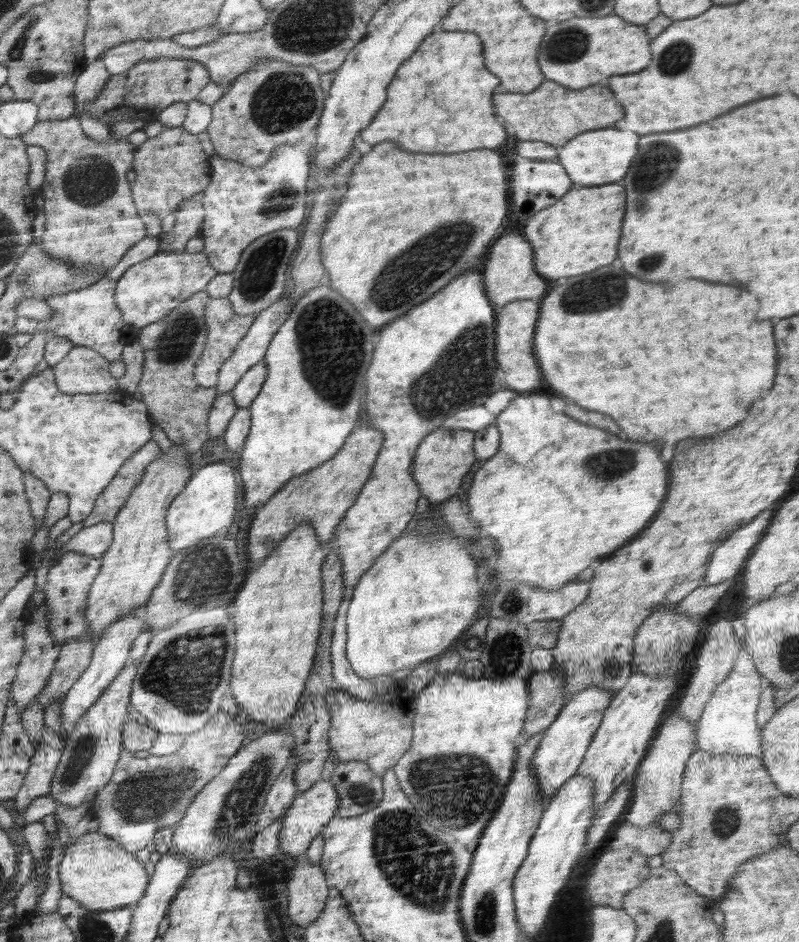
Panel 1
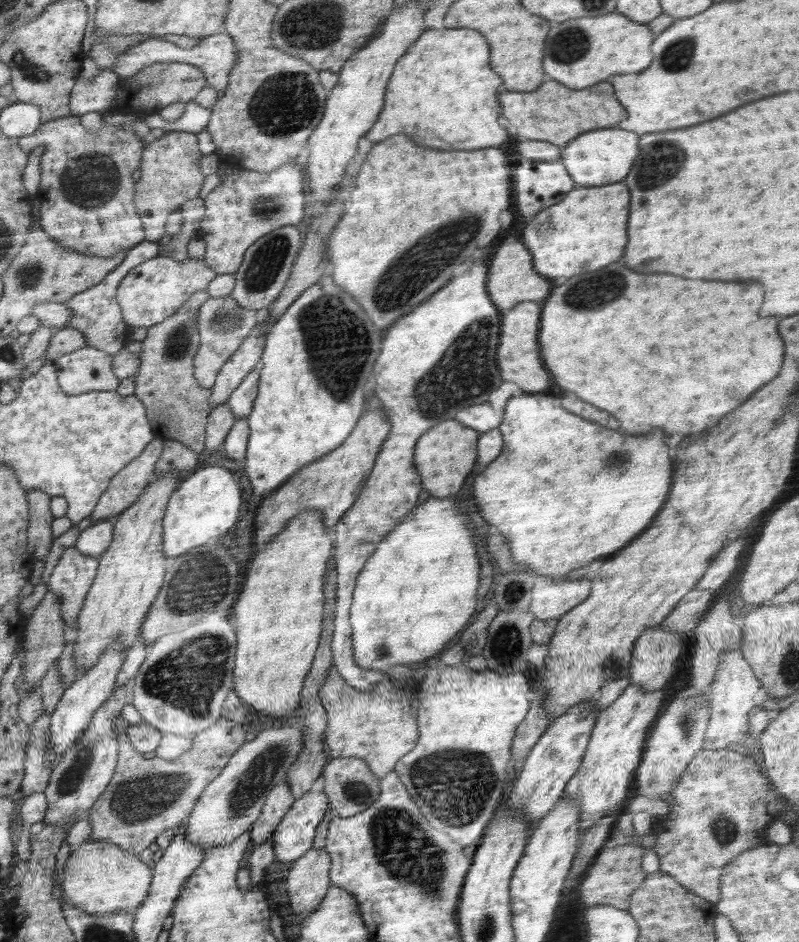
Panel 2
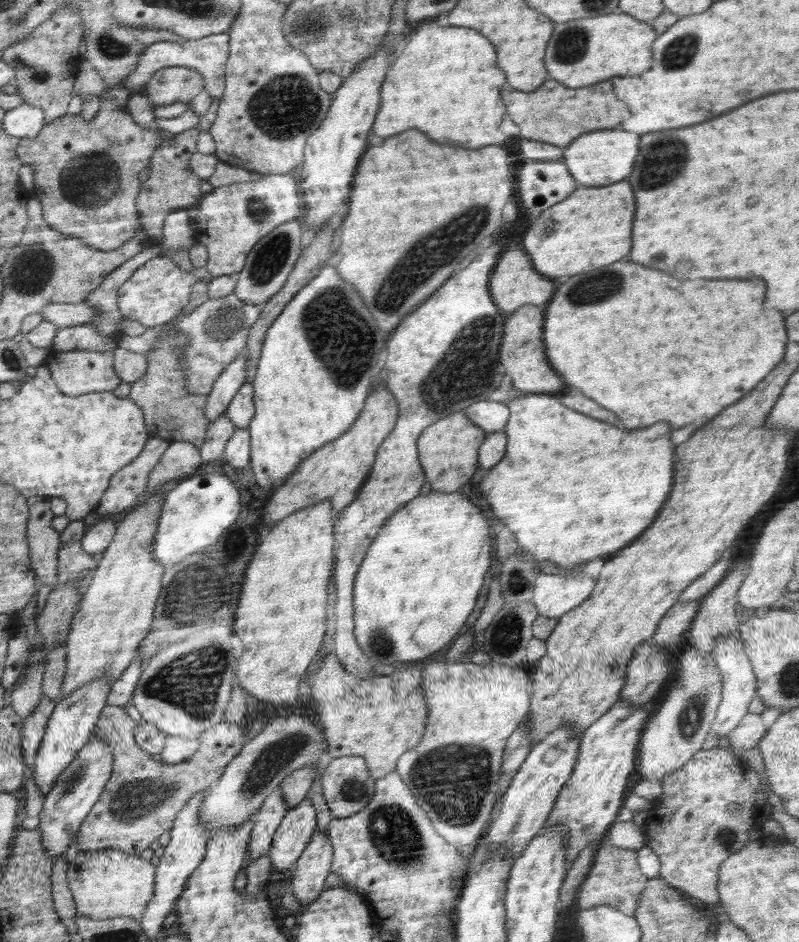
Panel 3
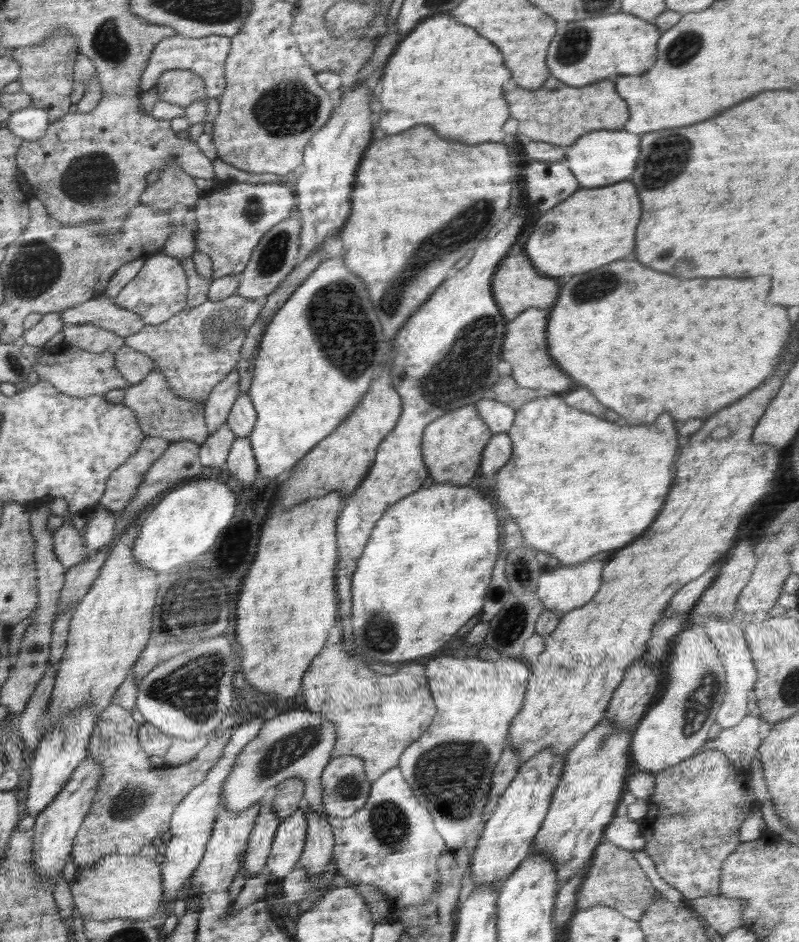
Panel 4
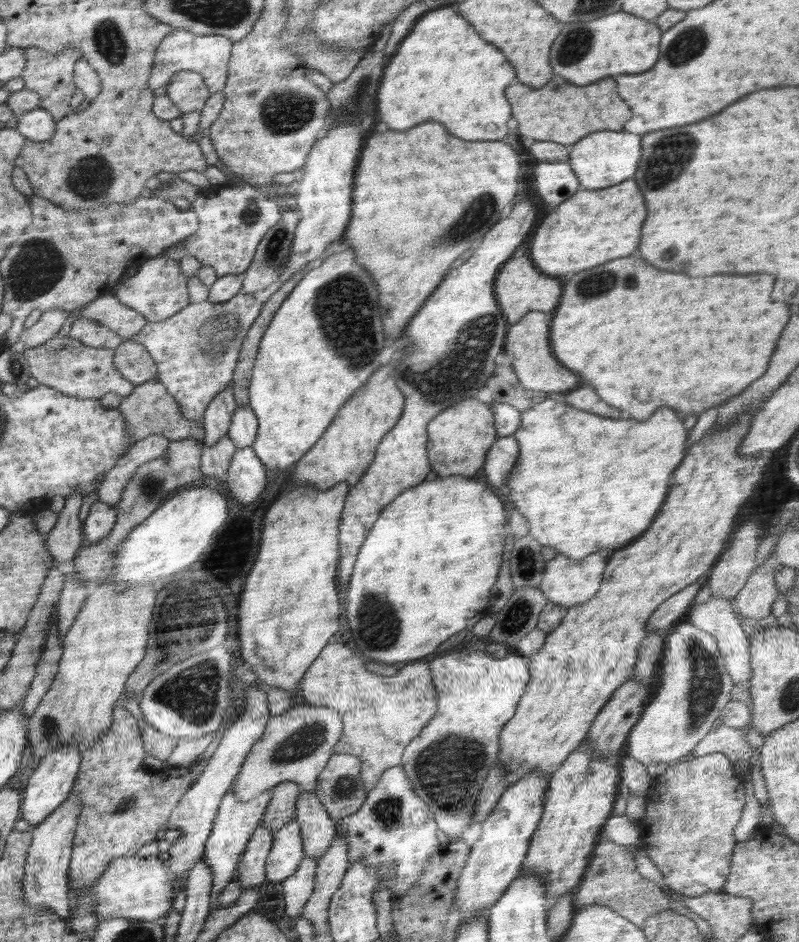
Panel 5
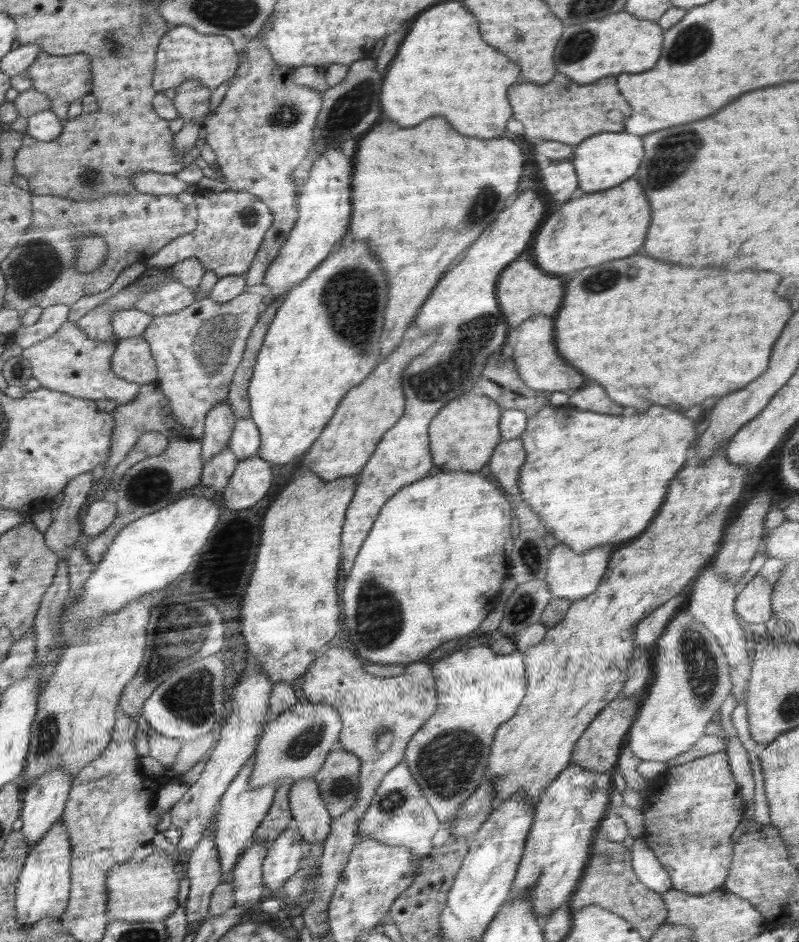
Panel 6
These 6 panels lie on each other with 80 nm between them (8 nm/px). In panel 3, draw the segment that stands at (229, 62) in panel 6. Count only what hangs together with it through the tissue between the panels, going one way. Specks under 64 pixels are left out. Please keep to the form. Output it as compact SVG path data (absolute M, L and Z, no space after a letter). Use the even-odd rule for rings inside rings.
M228 33L210 35L198 40L187 39L182 44L168 41L155 42L154 45L147 46L139 54L139 61L136 63L135 69L125 78L123 84L131 93L138 92L138 90L142 90L146 86L150 78L160 69L171 66L185 66L197 70L203 76L206 82L206 91L213 98L222 97L227 84L226 68L229 55Z

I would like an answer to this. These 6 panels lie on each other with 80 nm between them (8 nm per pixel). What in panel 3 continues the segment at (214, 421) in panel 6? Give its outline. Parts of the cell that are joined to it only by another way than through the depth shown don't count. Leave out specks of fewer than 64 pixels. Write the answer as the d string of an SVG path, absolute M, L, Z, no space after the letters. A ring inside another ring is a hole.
M248 351L240 354L236 362L232 362L230 370L224 370L224 378L216 382L216 390L207 395L206 414L209 422L216 420L218 416L226 414L228 406L235 400L236 394L243 388L246 379L246 359Z

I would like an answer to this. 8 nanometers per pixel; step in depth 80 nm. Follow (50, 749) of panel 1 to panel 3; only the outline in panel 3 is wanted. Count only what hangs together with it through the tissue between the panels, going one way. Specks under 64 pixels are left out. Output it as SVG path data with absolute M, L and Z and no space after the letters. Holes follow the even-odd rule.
M41 693L41 701L35 712L23 719L22 742L23 760L27 775L32 776L35 768L35 756L40 748L48 719L51 717L56 701Z

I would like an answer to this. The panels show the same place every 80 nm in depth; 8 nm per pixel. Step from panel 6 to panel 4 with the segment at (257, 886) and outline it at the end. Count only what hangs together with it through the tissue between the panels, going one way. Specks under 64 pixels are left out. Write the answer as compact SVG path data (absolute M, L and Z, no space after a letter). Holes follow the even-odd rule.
M266 800L255 822L251 841L248 842L247 857L244 858L246 877L267 873L265 870L266 862L280 823L281 820L277 819L271 802Z

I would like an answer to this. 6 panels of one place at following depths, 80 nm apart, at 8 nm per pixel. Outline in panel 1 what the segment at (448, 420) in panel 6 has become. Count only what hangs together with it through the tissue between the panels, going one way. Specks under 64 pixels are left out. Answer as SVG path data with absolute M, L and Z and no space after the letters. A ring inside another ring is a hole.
M434 430L420 443L414 458L414 479L430 504L442 504L456 494L465 474L477 458L473 449L476 436L468 430Z

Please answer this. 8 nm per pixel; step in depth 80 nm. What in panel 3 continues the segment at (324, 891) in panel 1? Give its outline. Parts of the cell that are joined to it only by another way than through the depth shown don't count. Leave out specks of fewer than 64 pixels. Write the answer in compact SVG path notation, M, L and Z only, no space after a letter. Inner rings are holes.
M318 827L316 832L313 833L313 838L308 847L304 850L303 855L299 858L292 869L292 882L290 882L290 888L292 894L296 897L296 900L300 902L302 911L305 912L312 902L314 902L318 896L323 892L324 883L328 875L331 873L331 865L333 860L333 848L330 845L330 840L326 833L320 833Z

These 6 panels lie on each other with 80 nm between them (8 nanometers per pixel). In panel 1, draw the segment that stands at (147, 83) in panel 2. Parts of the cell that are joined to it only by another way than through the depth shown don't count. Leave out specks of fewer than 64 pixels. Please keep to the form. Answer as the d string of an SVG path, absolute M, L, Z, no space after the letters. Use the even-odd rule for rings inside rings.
M160 57L142 61L128 69L126 73L108 78L93 103L89 107L76 109L74 117L78 121L80 116L89 114L107 126L112 126L119 120L156 121L160 112L167 106L177 102L194 101L210 81L208 69L197 60Z

